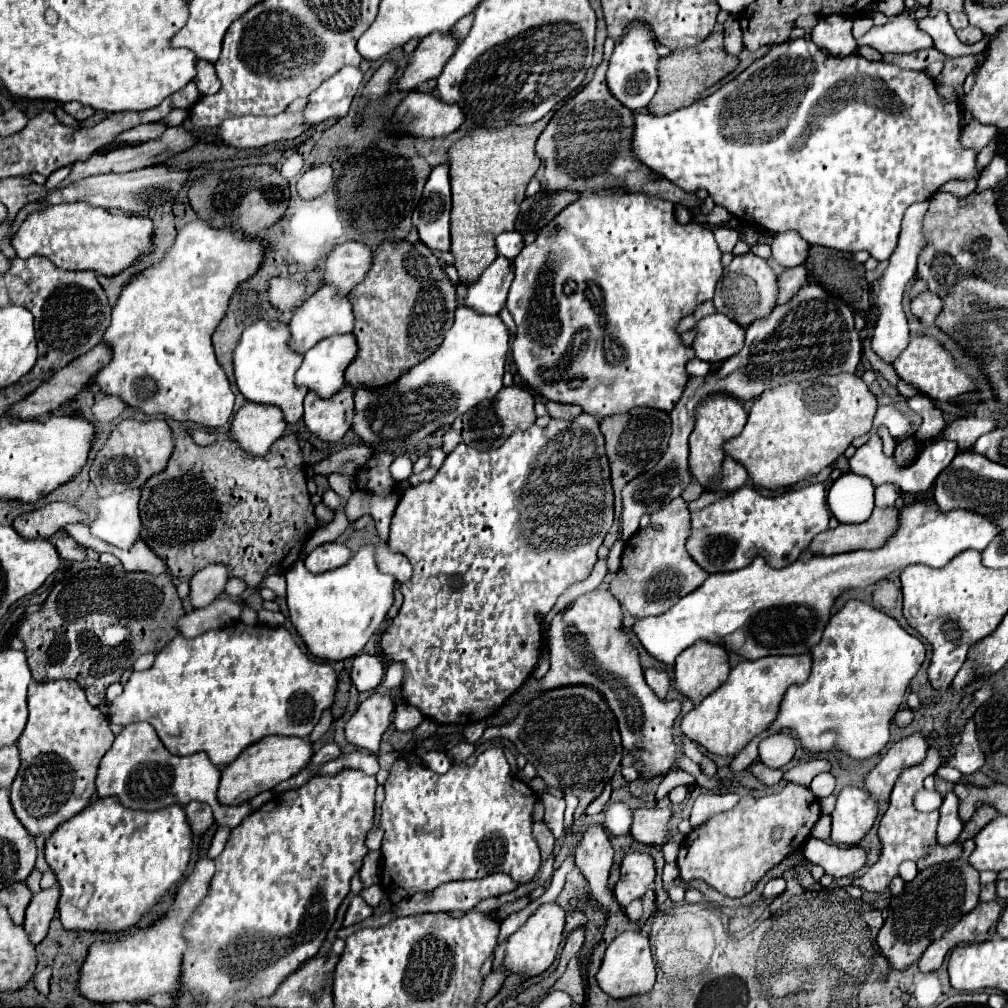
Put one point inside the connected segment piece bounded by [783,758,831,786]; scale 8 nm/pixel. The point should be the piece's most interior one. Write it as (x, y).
(803, 774)

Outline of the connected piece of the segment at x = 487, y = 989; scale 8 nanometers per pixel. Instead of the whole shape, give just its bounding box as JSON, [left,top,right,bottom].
[479,968,507,1004]

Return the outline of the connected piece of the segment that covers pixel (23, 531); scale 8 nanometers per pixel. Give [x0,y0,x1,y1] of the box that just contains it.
[13,502,87,540]

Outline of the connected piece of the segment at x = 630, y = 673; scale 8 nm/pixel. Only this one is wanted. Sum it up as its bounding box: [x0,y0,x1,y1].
[507,590,681,780]

